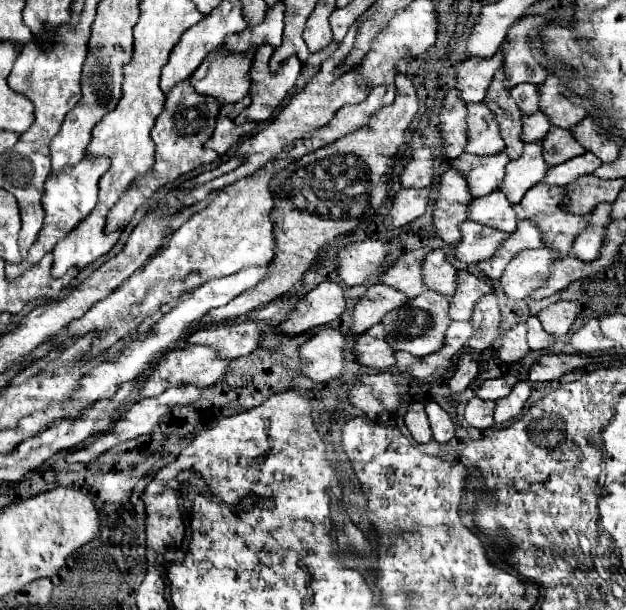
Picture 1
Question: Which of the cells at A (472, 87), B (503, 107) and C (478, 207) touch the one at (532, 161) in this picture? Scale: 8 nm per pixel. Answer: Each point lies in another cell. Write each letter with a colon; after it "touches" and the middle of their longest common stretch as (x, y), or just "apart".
A: apart
B: touches (520, 154)
C: touches (505, 196)

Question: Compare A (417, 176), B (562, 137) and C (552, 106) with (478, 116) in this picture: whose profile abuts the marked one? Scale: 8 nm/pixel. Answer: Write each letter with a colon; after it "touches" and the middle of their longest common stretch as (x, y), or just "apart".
A: apart
B: apart
C: apart

